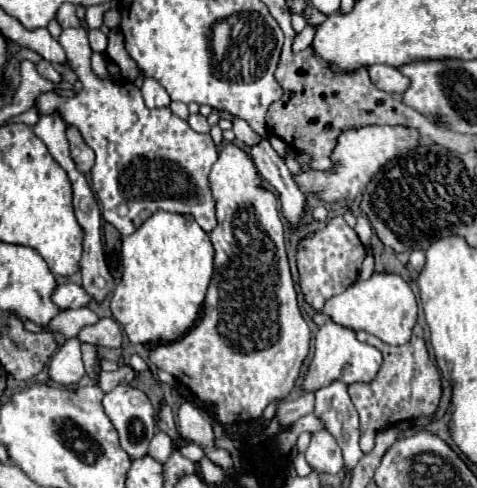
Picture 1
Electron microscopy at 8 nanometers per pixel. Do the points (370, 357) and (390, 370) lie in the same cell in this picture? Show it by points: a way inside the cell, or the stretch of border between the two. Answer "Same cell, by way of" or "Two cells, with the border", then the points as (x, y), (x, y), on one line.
Two cells, with the border (348, 385), (356, 382), (371, 382), (376, 377), (383, 362), (380, 350), (375, 346), (360, 342), (356, 336), (357, 331)

